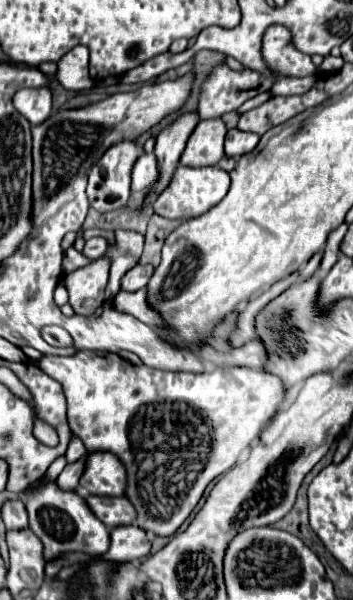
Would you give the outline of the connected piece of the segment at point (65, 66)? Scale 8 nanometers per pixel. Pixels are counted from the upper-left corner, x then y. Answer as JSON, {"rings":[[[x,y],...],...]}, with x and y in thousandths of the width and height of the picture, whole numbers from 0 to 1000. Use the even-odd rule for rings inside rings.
{"rings":[[[215,77],[164,100],[159,133],[181,147],[249,147],[249,80]]]}

